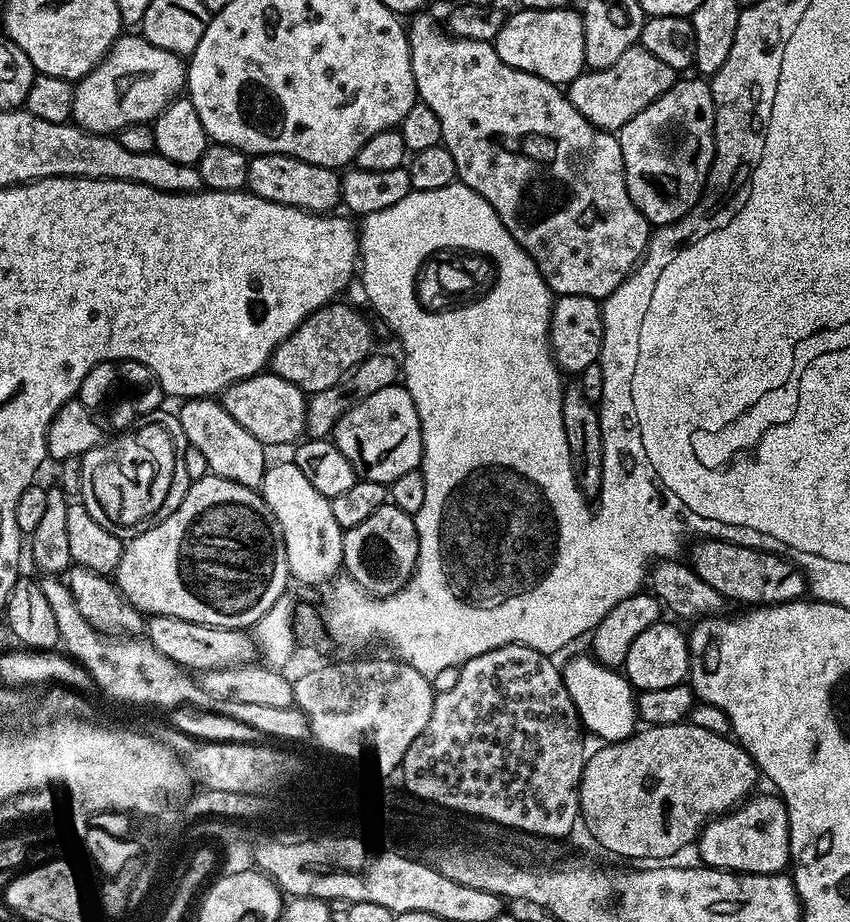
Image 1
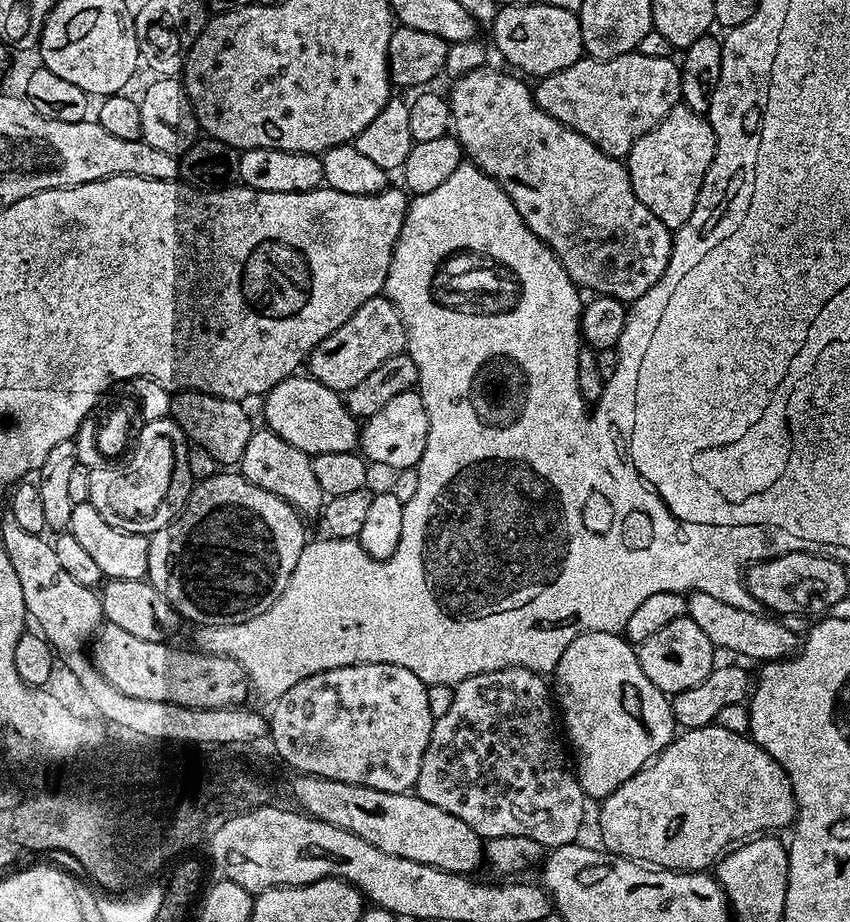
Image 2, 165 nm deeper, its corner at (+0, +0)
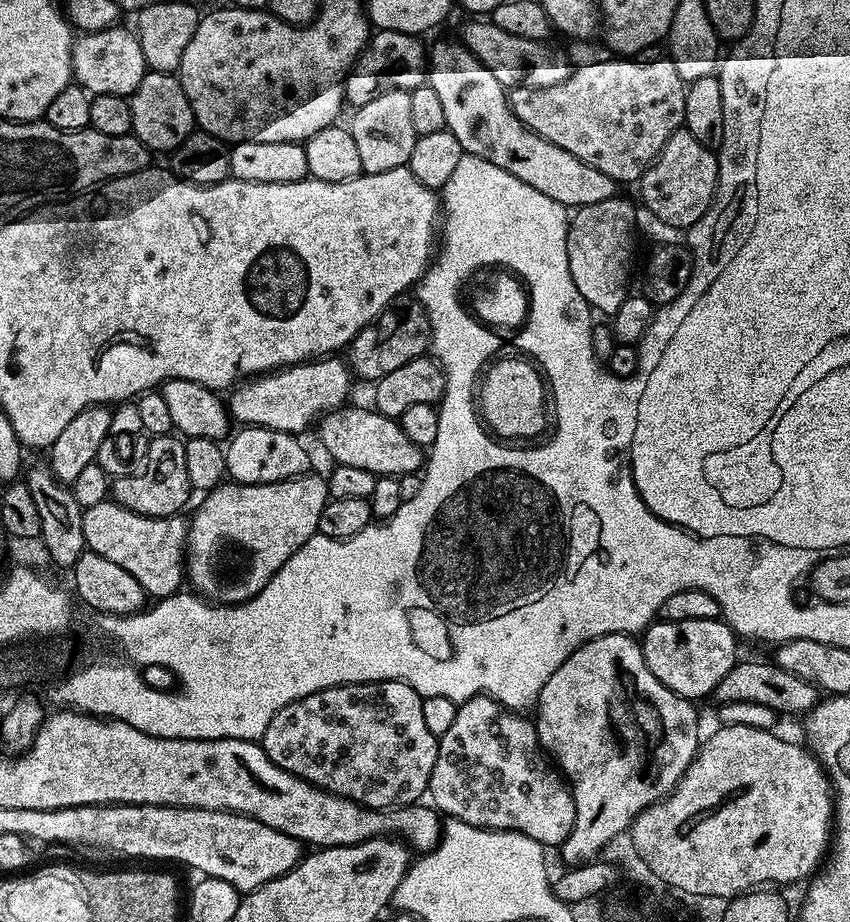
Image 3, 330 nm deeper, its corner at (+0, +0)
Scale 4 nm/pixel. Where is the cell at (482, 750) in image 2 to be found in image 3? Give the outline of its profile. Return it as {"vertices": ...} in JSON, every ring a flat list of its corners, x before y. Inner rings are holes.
{"vertices":[[471,696,457,707,454,723,438,737,438,758,430,774,427,795,445,817,479,828,511,828,545,846,559,846,572,833,576,807,568,781,540,746,535,723,527,715,509,710,491,696]]}

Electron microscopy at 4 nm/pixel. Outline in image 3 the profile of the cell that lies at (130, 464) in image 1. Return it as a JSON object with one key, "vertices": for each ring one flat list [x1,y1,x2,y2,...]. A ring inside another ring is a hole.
{"vertices":[[175,435,153,436,147,441,148,453,144,456,141,472,125,471,110,484,110,496,117,504,143,516,174,516,183,513,190,489,186,478,186,450,184,440]]}

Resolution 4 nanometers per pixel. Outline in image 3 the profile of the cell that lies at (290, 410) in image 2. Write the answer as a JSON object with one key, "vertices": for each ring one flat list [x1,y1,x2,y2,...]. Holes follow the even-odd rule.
{"vertices":[[345,406,337,408,335,412,327,412,318,421,320,444,333,456,336,464,359,466,361,470,370,470,378,478,411,476,425,467,425,449,406,438,406,430,402,430,399,419,384,416,371,407,352,407]]}

